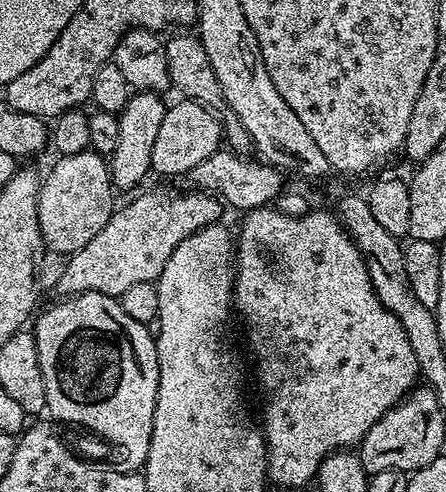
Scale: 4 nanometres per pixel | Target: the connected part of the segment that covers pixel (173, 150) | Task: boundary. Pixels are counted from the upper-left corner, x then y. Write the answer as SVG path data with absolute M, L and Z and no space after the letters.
M185 98L171 103L164 114L164 122L160 122L160 134L156 134L156 142L152 146L151 173L159 172L162 176L185 177L193 168L200 166L204 158L219 151L224 140L224 124L217 120L211 109Z

